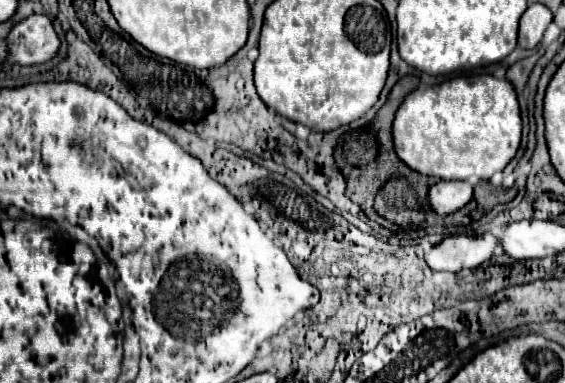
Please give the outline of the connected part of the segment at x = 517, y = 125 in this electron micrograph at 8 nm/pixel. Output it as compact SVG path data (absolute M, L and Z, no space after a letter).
M474 74L474 76L454 76L442 84L436 84L432 88L426 90L414 90L410 92L404 102L400 104L398 112L396 112L396 120L394 120L394 128L392 128L392 136L394 136L394 148L396 154L400 156L400 160L404 160L412 170L424 174L424 176L434 176L434 178L442 178L442 180L490 180L496 172L502 172L508 162L516 156L520 142L522 142L522 116L520 116L520 104L518 104L518 96L514 86L506 80L506 78L494 78L490 74Z

